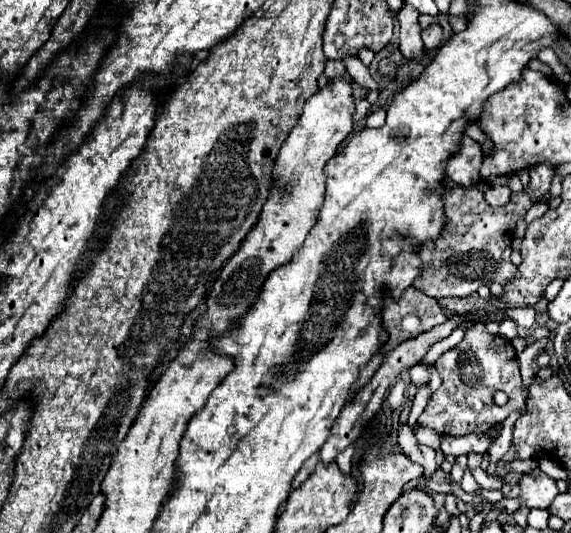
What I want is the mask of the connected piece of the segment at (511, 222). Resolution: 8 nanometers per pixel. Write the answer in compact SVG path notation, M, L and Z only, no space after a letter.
M548 163L534 165L530 169L530 185L526 191L512 193L512 199L504 207L492 207L484 201L478 187L446 187L444 189L444 229L440 237L424 241L418 245L416 253L424 261L424 271L416 277L414 287L430 297L468 297L478 291L480 283L500 283L510 285L514 281L518 267L510 261L512 239L516 223L524 219L526 211L534 201L550 189L554 177L554 167Z

